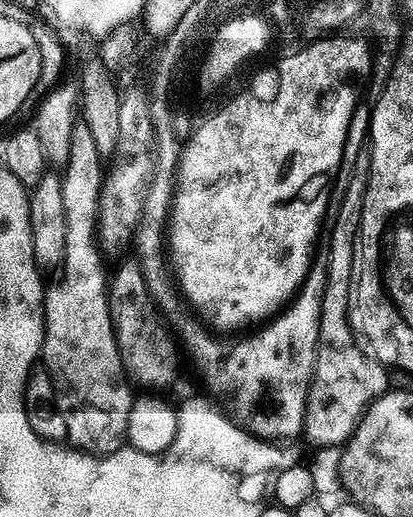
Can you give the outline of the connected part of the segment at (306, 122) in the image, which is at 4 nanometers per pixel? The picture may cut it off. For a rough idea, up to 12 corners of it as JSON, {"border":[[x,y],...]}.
{"border":[[328,34],[181,152],[171,260],[221,328],[298,295],[370,41]]}

